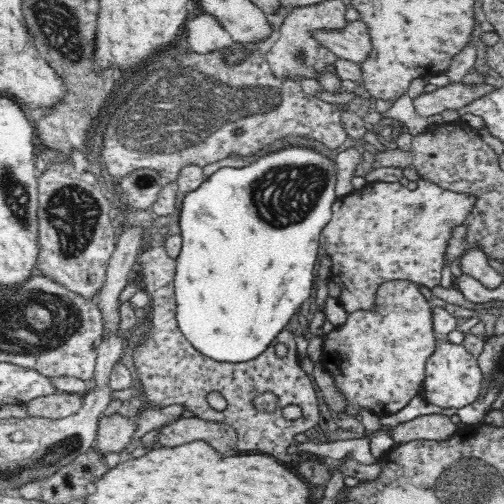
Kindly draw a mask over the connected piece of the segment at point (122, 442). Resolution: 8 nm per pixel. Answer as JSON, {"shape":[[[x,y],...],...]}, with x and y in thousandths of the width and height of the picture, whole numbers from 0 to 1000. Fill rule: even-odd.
{"shape":[[[236,819],[202,825],[194,831],[188,889],[204,905],[212,899],[246,893],[262,871],[268,835]]]}

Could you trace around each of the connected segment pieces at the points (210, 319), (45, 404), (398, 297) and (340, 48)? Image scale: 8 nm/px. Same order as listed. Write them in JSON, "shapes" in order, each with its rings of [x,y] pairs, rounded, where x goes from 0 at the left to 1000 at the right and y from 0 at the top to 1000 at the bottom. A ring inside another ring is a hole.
{"shapes":[[[[571,286],[563,294],[528,302],[512,313],[494,319],[480,331],[444,331],[401,361],[389,377],[369,381],[361,397],[355,425],[355,448],[359,460],[361,492],[347,514],[349,532],[343,552],[343,569],[349,597],[351,645],[361,663],[401,702],[433,716],[480,718],[512,706],[540,679],[540,673],[556,659],[565,659],[563,647],[581,623],[591,619],[591,609],[619,583],[619,567],[625,565],[623,524],[631,516],[635,468],[643,448],[659,433],[661,405],[667,401],[667,373],[673,357],[673,335],[665,317],[655,317],[647,306],[619,290],[603,286]]],[[[113,778],[58,794],[52,800],[54,821],[62,827],[121,831],[147,821],[163,800],[163,784]]],[[[770,558],[748,571],[744,597],[748,613],[742,619],[696,619],[679,643],[667,645],[657,659],[639,667],[635,720],[659,748],[667,776],[685,798],[681,813],[667,815],[694,829],[712,823],[718,813],[754,829],[790,821],[813,794],[833,782],[847,710],[863,696],[857,617],[829,567],[813,558]]],[[[712,40],[688,44],[681,54],[623,58],[613,69],[633,91],[659,101],[669,115],[712,125],[736,97],[730,58]]]]}

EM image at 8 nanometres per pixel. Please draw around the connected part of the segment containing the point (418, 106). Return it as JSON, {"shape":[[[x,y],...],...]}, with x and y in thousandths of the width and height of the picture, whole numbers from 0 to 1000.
{"shape":[[[893,167],[859,183],[841,183],[817,190],[817,206],[825,230],[847,236],[853,230],[875,226],[881,218],[913,218],[917,210],[942,194],[954,192],[980,179],[982,171],[954,167],[944,175],[921,173],[909,167]]]}

